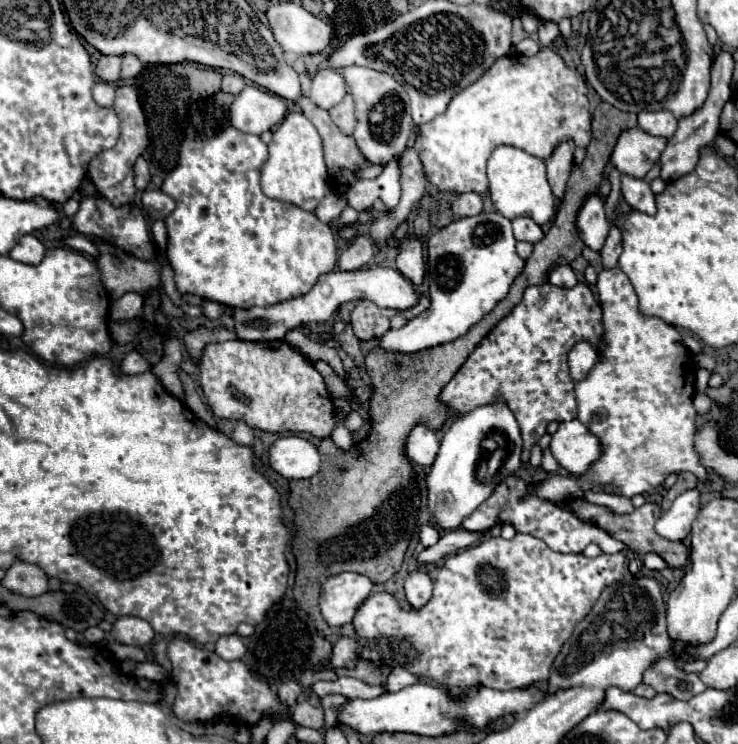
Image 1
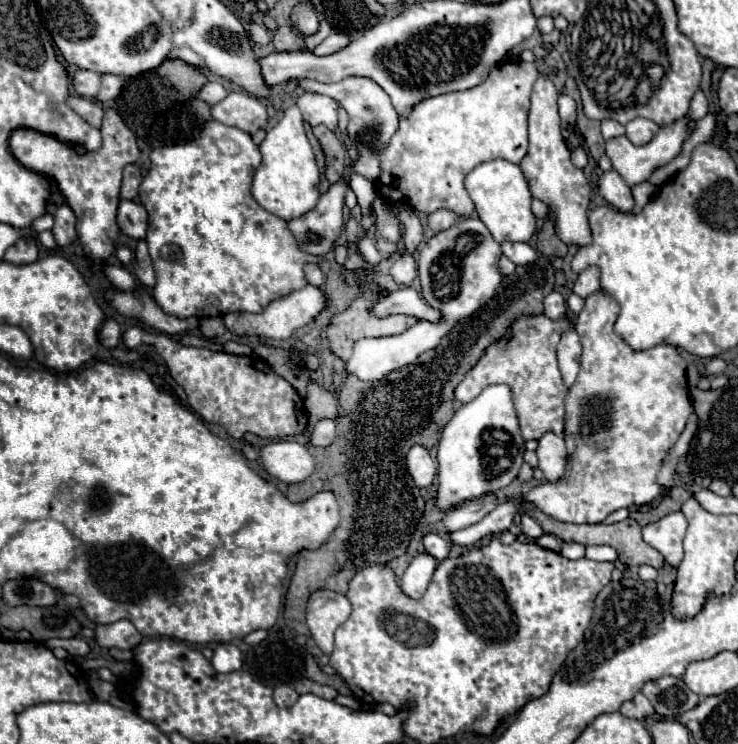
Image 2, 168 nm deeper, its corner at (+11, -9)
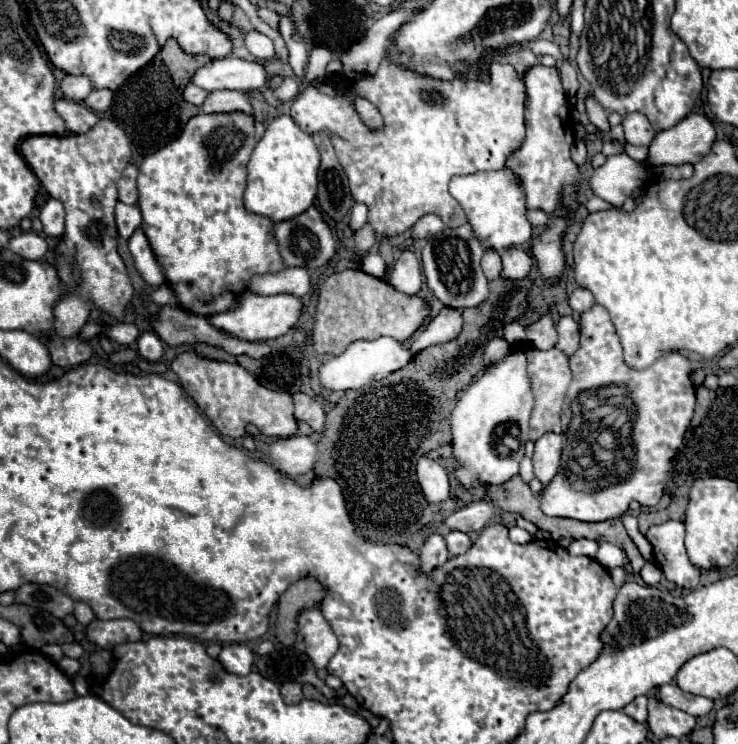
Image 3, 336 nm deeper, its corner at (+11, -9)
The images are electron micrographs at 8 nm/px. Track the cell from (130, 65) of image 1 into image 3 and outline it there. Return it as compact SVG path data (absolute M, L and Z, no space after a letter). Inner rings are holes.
M93 90L85 98L85 106L95 110L95 112L105 112L111 106L111 100L113 100L113 92L111 90Z

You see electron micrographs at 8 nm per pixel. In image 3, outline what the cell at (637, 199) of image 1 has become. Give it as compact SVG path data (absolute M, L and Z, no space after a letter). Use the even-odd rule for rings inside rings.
M627 154L609 156L607 162L595 168L589 186L595 196L603 198L611 206L623 206L623 202L643 186L647 176L647 168Z

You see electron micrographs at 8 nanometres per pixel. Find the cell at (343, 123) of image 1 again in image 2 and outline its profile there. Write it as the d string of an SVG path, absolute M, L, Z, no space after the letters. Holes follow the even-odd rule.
M315 126L313 134L317 136L317 140L321 142L321 148L325 152L327 158L327 170L325 176L329 182L339 180L341 176L347 174L347 148L343 144L343 140L337 136L337 132L329 130L327 126Z

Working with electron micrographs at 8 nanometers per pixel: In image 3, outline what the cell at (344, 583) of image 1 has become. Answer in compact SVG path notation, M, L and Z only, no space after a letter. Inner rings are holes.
M319 608L307 610L299 616L299 634L303 636L305 642L305 652L315 664L315 668L325 668L329 658L337 652L339 642L337 636L333 634L331 626L319 612Z

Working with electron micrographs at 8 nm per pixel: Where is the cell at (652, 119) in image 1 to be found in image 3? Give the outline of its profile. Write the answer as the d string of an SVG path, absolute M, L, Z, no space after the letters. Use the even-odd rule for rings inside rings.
M633 112L623 118L623 132L625 140L633 146L649 146L657 134L647 116L641 112Z

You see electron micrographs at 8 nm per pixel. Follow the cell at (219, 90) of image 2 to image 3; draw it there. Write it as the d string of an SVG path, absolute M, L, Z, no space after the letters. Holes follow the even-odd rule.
M187 84L187 88L183 90L183 98L185 98L189 104L195 104L195 106L201 106L207 94L209 94L209 92L205 92L203 88L197 88L195 84Z

